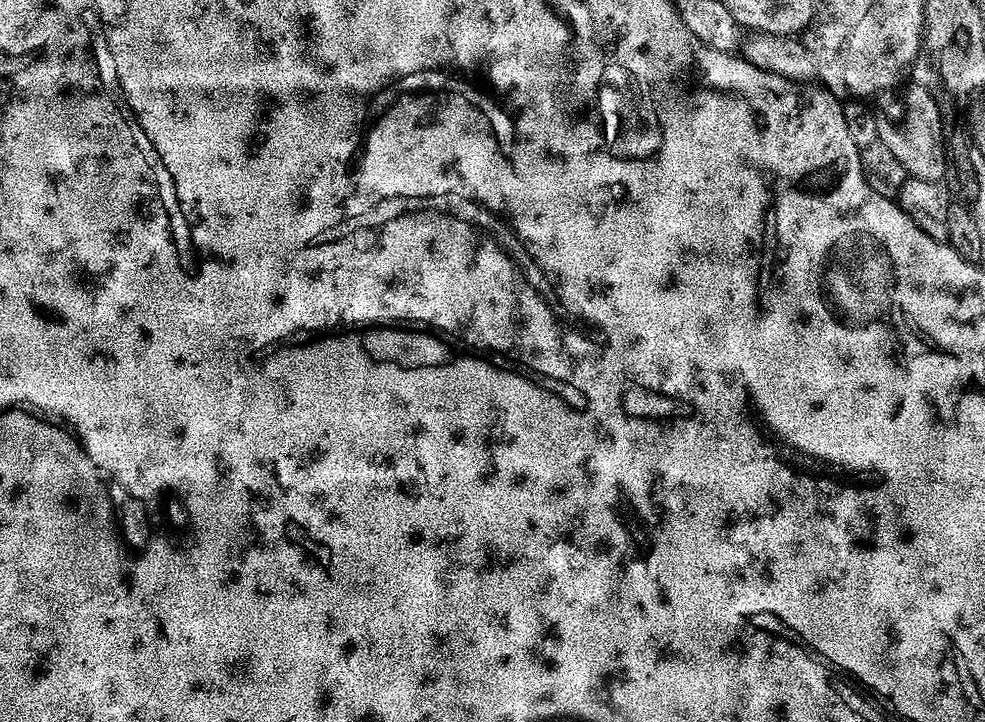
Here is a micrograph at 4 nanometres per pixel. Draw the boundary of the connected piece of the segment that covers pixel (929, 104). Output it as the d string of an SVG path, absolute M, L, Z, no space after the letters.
M912 84L904 96L906 110L902 124L881 123L878 128L879 143L882 143L894 158L897 158L909 177L922 181L943 181L948 171L948 154L944 143L944 127L937 102L924 85Z

